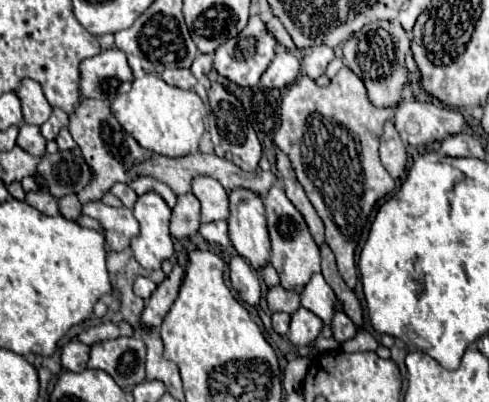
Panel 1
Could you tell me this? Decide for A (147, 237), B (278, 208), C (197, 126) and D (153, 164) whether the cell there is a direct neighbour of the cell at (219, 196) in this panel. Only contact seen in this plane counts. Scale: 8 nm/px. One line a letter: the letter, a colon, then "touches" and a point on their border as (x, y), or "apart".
A: apart
B: apart
C: apart
D: touches (212, 178)

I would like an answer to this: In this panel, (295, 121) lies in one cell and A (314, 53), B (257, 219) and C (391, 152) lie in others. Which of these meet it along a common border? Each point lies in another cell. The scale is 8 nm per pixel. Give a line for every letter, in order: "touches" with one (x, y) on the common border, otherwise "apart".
A: touches (308, 75)
B: apart
C: touches (379, 154)

